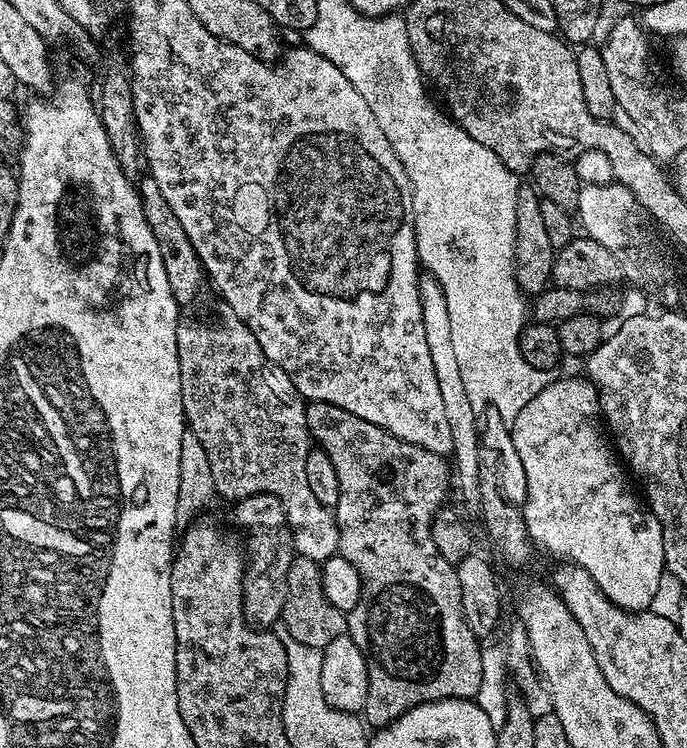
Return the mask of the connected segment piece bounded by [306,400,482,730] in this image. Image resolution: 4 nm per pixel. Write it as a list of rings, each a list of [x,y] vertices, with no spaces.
[[[311,401],[306,407],[306,426],[308,427],[309,437],[318,445],[322,451],[330,458],[330,462],[334,462],[334,474],[338,474],[338,490],[340,497],[338,498],[338,506],[335,509],[334,515],[336,518],[336,525],[340,527],[340,547],[338,549],[339,555],[346,558],[346,562],[350,562],[350,566],[354,566],[354,570],[358,570],[360,581],[362,582],[362,594],[358,598],[358,606],[354,606],[354,610],[346,613],[348,617],[348,626],[346,635],[354,642],[354,646],[358,646],[358,650],[362,650],[362,654],[368,659],[368,697],[364,703],[364,711],[362,713],[362,720],[369,729],[379,730],[385,728],[387,724],[392,724],[402,714],[406,714],[414,706],[425,704],[431,700],[445,700],[446,698],[458,698],[459,700],[471,700],[479,692],[479,687],[482,683],[482,644],[478,637],[474,634],[474,630],[470,630],[470,626],[466,626],[466,618],[462,614],[462,590],[458,586],[458,574],[456,573],[456,565],[449,562],[446,558],[442,558],[442,554],[438,554],[438,546],[434,546],[434,534],[432,533],[432,523],[436,517],[436,513],[445,507],[444,499],[448,496],[448,480],[450,484],[450,464],[447,459],[438,454],[434,454],[430,450],[426,450],[422,446],[414,446],[405,440],[399,440],[394,434],[390,434],[386,430],[382,430],[378,426],[374,426],[374,422],[366,422],[366,418],[358,418],[358,414],[350,414],[350,410],[342,410],[342,406],[334,406],[326,402]]]

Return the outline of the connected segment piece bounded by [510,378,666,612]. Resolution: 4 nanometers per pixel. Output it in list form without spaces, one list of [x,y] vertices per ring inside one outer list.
[[[556,380],[533,392],[530,402],[511,420],[511,451],[521,460],[528,487],[524,522],[532,542],[540,543],[552,556],[565,556],[569,565],[585,568],[610,602],[627,612],[642,612],[651,609],[658,582],[666,575],[662,526],[652,509],[642,503],[633,481],[626,475],[625,465],[610,447],[601,421],[592,420],[592,415],[599,412],[600,393],[591,380]]]

